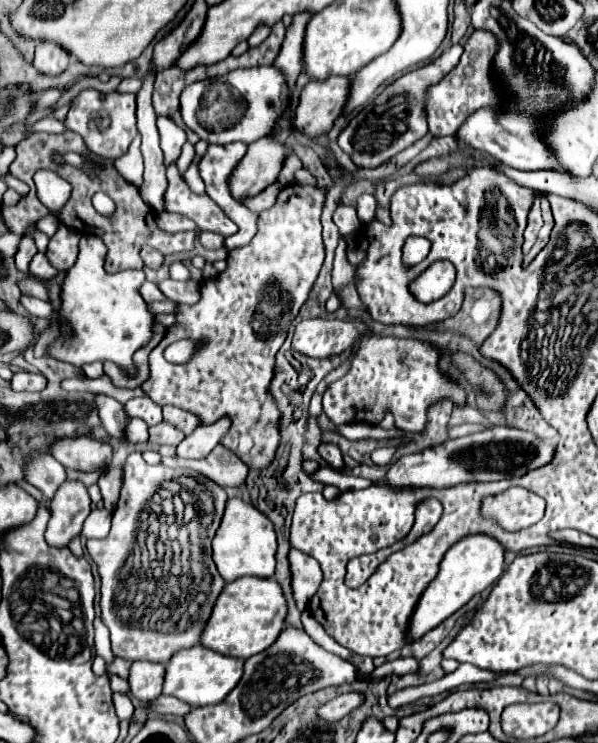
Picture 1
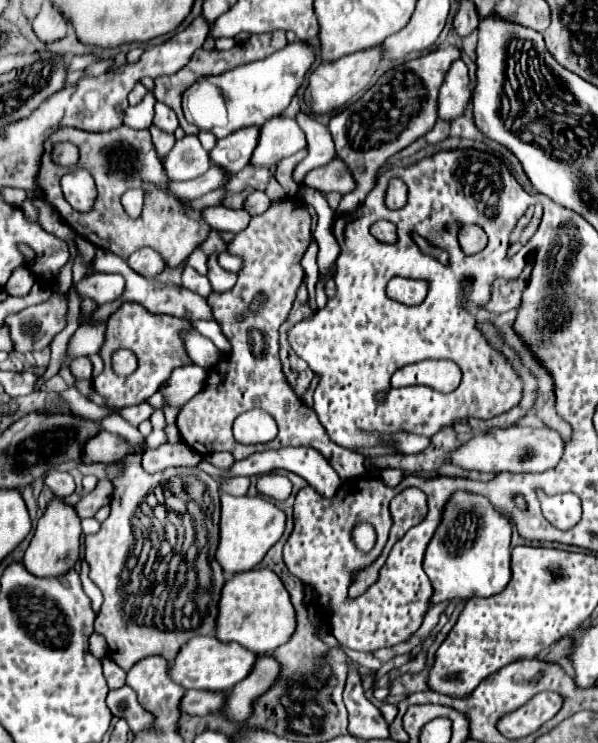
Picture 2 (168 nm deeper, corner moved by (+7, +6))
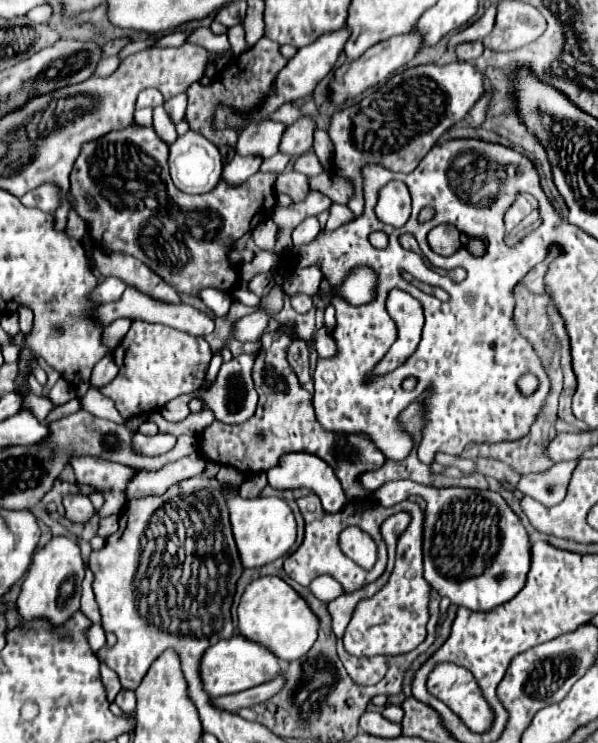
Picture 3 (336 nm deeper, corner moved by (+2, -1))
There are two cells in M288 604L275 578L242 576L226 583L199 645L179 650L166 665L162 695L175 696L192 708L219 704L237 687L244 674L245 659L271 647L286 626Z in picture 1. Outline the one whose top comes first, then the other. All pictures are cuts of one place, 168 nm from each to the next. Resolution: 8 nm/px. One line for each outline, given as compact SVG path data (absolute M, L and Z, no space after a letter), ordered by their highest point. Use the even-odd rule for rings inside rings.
M242 576L226 583L216 598L214 610L203 630L200 644L224 656L251 658L271 647L286 626L288 604L282 586L275 578Z
M199 645L179 650L166 665L166 674L162 685L162 695L175 696L192 708L219 704L225 700L231 690L237 687L244 674L245 659L224 656L220 652Z

